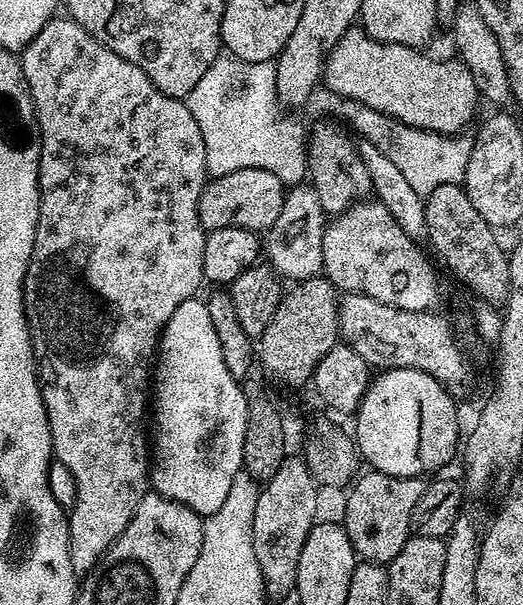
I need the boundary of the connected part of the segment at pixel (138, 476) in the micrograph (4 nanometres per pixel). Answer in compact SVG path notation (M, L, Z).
M54 19L48 21L43 27L43 31L39 31L39 35L35 35L35 39L31 39L31 43L25 49L21 50L19 60L21 62L21 70L25 76L25 82L29 84L29 98L33 100L33 113L37 116L37 127L41 130L41 158L39 159L39 187L41 188L41 198L39 199L39 223L35 231L35 247L31 251L31 259L29 260L29 270L25 276L25 319L29 323L29 338L33 340L33 360L37 367L37 375L41 387L41 398L45 404L45 414L49 420L49 430L51 431L51 439L53 440L53 457L58 461L62 461L67 467L67 471L71 471L71 475L75 475L77 480L77 503L73 506L68 514L69 518L69 546L71 547L71 567L78 575L89 575L100 566L104 556L109 552L116 541L121 538L121 533L127 527L127 523L131 523L131 519L137 514L139 503L145 498L145 494L151 489L151 445L147 440L147 425L141 420L146 420L147 406L151 401L151 366L155 361L155 350L158 348L161 340L161 332L165 329L167 319L171 319L171 315L175 315L175 307L179 307L179 303L183 303L188 297L194 296L198 291L197 288L203 285L205 272L203 271L203 249L205 247L206 228L199 219L199 199L201 192L207 184L207 174L205 171L205 148L203 147L203 134L199 132L199 123L195 123L195 115L191 115L191 111L185 106L184 100L180 97L168 97L163 95L153 86L151 79L147 79L147 75L143 75L143 71L139 67L135 67L135 63L131 63L127 59L123 59L119 55L115 55L115 51L111 51L100 41L95 39L88 33L85 28L77 21L72 19Z

